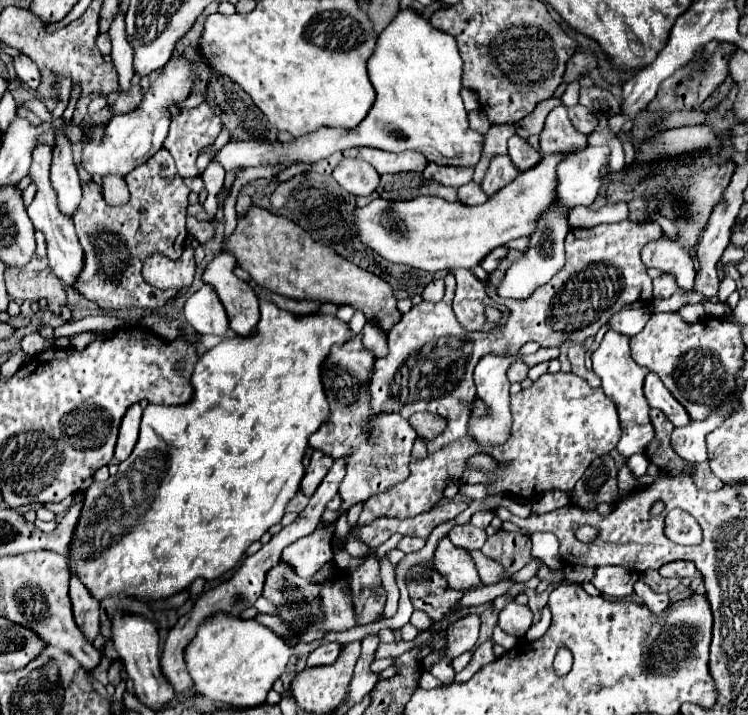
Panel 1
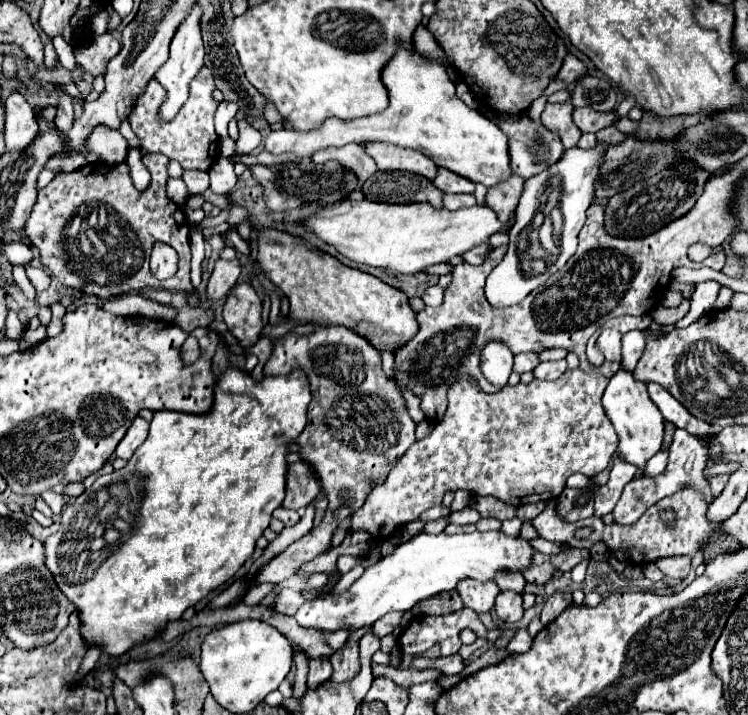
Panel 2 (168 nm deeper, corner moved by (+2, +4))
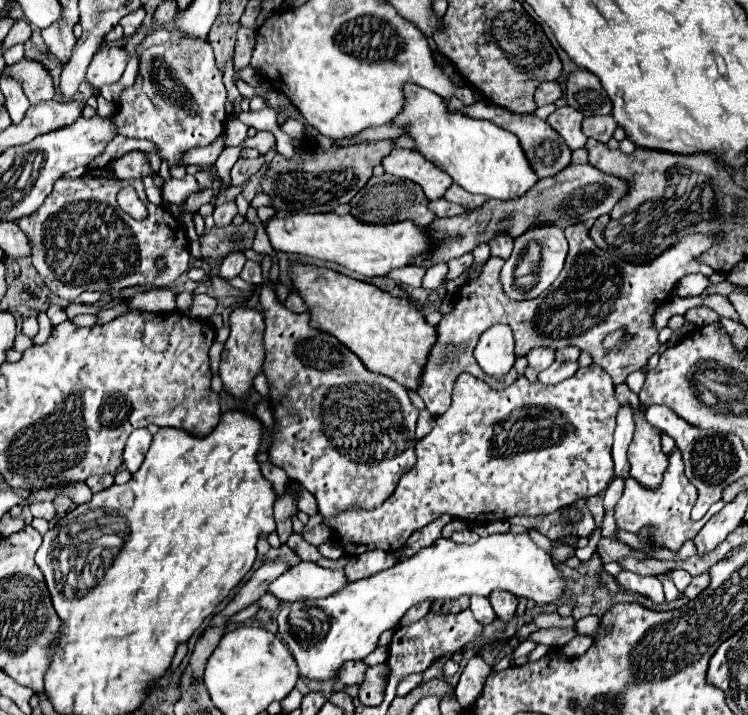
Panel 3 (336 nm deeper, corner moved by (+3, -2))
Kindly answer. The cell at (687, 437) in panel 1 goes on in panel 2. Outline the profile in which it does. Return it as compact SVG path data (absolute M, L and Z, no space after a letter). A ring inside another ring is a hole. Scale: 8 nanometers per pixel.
M677 429L675 435L673 435L673 443L669 447L669 461L667 461L667 467L665 471L659 475L659 477L643 477L641 473L635 475L623 489L621 493L621 499L619 503L615 505L613 509L613 517L615 517L615 523L635 523L651 505L655 505L659 499L667 497L667 495L673 495L677 493L679 489L685 489L685 487L693 487L697 489L697 493L703 493L705 497L705 503L713 503L713 493L711 493L711 487L709 487L709 479L703 475L703 469L705 465L709 463L707 459L707 441L705 439L699 439L699 437L693 437L689 435L687 431L683 429Z

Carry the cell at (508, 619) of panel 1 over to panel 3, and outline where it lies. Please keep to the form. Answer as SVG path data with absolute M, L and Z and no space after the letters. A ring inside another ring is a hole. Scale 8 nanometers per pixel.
M492 591L492 595L488 597L494 611L496 611L496 617L502 621L502 623L510 623L516 619L516 607L518 607L518 597L514 595L508 595L506 591Z

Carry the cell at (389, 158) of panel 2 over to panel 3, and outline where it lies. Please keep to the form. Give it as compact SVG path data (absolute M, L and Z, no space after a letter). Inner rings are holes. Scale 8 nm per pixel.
M392 149L392 153L382 159L382 167L388 175L418 183L428 199L440 199L452 185L452 179L448 179L444 171L440 171L436 165L428 163L424 157L416 155L416 151L410 149Z

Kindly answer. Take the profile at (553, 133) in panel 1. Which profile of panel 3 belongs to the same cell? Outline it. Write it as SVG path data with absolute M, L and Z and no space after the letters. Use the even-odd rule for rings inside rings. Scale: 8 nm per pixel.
M560 107L556 109L552 115L548 115L546 123L558 133L564 137L566 145L570 149L580 149L586 145L586 135L582 133L580 129L580 123L582 123L584 115L572 107Z

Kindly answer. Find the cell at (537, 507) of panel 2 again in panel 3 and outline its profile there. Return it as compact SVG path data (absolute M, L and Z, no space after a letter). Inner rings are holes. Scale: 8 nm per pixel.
M578 499L574 505L556 509L550 515L540 515L540 517L512 517L508 519L510 525L522 525L526 529L536 529L548 539L556 541L564 535L578 535L578 537L588 537L592 533L594 517L586 505L586 499Z

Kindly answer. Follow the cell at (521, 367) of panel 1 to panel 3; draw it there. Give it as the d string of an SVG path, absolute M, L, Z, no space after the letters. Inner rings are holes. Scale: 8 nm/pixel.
M532 349L528 355L528 367L532 367L536 373L544 371L552 361L554 361L554 351L544 351L544 349Z

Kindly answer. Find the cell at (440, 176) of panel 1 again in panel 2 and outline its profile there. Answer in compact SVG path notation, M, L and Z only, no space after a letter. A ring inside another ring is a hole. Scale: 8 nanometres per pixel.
M441 169L433 181L437 185L437 189L441 189L443 193L473 193L475 191L475 183L467 181L461 175L449 173L447 169Z

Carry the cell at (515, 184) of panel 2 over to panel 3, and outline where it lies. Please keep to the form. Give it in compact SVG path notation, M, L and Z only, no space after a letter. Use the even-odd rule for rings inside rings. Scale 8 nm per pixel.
M496 233L490 241L490 253L502 259L508 259L508 255L512 253L512 237L508 233Z

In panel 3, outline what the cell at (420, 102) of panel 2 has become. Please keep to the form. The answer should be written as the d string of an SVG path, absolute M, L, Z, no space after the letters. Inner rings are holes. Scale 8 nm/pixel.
M404 85L404 107L392 125L400 127L408 137L414 139L420 155L448 173L454 183L470 193L508 201L524 195L532 183L538 181L530 163L526 163L524 151L514 133L500 129L492 121L480 121L464 113L450 111L446 99L420 85Z

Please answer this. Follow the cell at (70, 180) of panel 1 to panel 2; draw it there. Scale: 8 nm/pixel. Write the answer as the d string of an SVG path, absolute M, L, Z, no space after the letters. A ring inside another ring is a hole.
M57 89L57 91L59 91L59 105L57 105L55 127L59 131L67 131L73 125L73 105L71 105L73 99L65 91L61 91L61 89Z

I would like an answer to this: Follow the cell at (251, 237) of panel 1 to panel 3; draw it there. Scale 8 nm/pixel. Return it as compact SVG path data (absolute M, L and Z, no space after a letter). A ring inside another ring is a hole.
M292 261L288 277L308 305L310 325L314 329L334 335L342 345L356 353L370 371L392 377L406 389L416 389L428 347L432 347L436 339L436 329L424 321L424 315L418 309L406 299L392 297L370 283L346 277L328 267Z

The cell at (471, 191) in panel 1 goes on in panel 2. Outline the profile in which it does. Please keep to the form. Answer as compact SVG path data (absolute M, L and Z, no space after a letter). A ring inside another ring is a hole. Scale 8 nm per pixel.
M445 195L443 197L443 207L449 211L455 211L459 207L471 207L475 205L475 197L473 195Z

